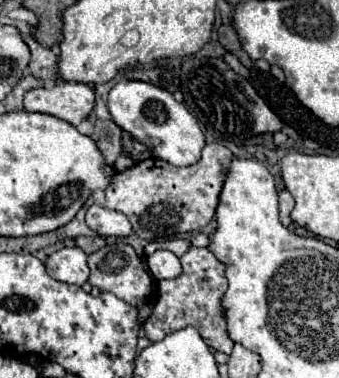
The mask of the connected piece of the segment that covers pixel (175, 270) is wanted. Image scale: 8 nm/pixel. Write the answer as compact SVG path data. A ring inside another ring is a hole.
M155 251L147 259L147 267L157 281L175 279L181 275L181 263L171 251Z

